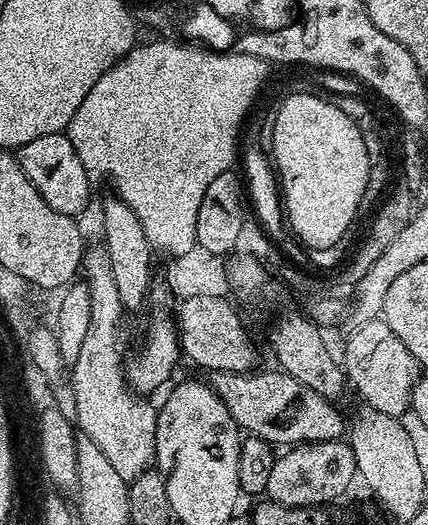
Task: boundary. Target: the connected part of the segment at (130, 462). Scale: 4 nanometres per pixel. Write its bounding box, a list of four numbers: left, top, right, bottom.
[68,246,158,480]

